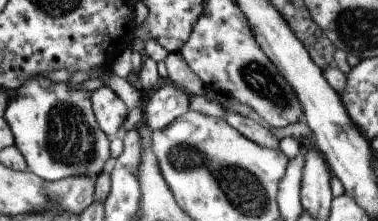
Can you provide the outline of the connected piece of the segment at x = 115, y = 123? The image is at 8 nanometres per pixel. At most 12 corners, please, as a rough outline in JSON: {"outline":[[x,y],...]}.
{"outline":[[106,86],[92,93],[98,125],[110,138],[123,133],[129,109]]}

